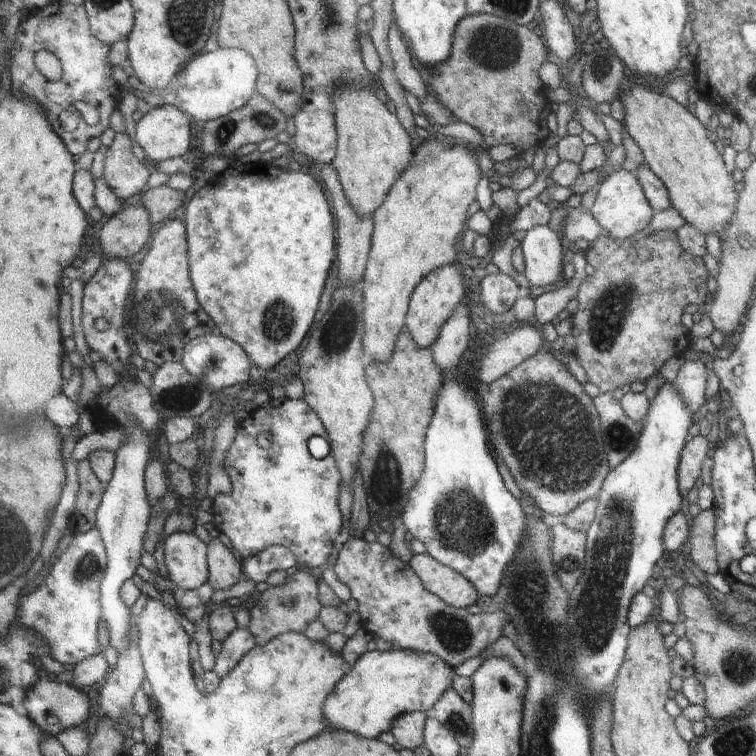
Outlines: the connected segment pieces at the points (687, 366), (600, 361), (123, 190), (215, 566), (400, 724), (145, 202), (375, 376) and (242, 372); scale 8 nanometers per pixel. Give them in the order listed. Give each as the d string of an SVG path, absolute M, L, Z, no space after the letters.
M686 360L678 371L674 383L691 411L697 411L705 402L706 379L705 364L700 361Z
M673 230L655 231L646 239L642 239L639 245L647 248L650 252L650 258L643 261L638 258L638 247L634 242L616 242L608 235L600 235L585 252L588 263L595 267L595 273L592 276L587 276L587 280L579 287L577 299L577 310L572 315L574 327L571 334L576 338L576 348L573 350L577 361L583 366L586 371L586 376L589 382L596 385L600 393L612 393L616 388L628 390L630 384L636 384L636 380L646 382L652 380L652 376L660 376L660 372L664 372L664 368L668 368L668 360L672 360L673 356L684 357L684 354L692 349L692 331L684 326L684 312L688 312L688 308L692 308L692 304L702 305L709 301L706 281L709 277L708 269L704 265L702 257L694 256L690 251L685 251L677 237L677 232Z
M116 133L113 144L105 153L102 178L125 203L136 200L136 194L142 194L148 176L150 170L140 160L136 160L136 156L130 150L128 135Z
M214 532L212 539L208 542L209 555L208 564L211 569L208 584L212 591L228 590L232 588L240 578L240 563L230 550L220 542L218 533Z
M414 711L404 713L394 720L391 732L397 740L397 746L402 748L418 748L423 743L423 730L430 713Z
M160 185L149 188L138 200L142 206L148 208L152 224L162 224L174 214L174 210L178 210L178 206L184 204L184 198L184 192L172 190L168 185Z
M406 328L398 336L398 342L392 351L392 358L384 362L368 364L368 384L376 392L376 412L372 412L372 424L364 432L364 456L360 456L359 475L363 478L365 493L369 504L370 527L376 531L390 530L396 516L401 517L410 488L420 478L424 468L424 436L430 424L436 392L442 386L442 370L433 356L432 348L421 347Z
M215 331L190 340L183 352L181 363L189 373L192 373L192 376L198 377L203 383L208 384L212 388L212 392L215 393L224 387L248 380L250 360L246 353L247 351L236 341Z

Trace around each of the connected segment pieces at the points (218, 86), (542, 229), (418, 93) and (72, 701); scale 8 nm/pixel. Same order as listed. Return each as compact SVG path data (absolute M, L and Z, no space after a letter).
M218 48L214 52L204 52L191 60L183 68L174 88L179 107L195 120L208 120L226 116L229 112L242 108L253 97L258 78L255 60L238 48Z
M534 226L521 241L524 276L534 286L552 286L562 282L562 244L548 226Z
M396 23L391 24L387 41L402 88L411 92L421 102L427 96L427 85L418 70L412 65L410 52L404 43L403 32Z
M49 676L29 693L25 704L29 715L50 735L57 735L67 728L85 726L91 707L82 689Z

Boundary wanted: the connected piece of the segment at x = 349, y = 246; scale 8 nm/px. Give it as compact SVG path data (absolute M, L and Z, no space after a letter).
M332 163L320 168L320 180L328 188L329 198L332 199L332 208L336 215L336 228L339 229L339 259L340 278L342 282L356 282L360 280L362 272L366 272L370 261L370 238L374 238L374 218L370 215L360 215L356 208L352 208L344 196L344 188L339 180L339 174Z

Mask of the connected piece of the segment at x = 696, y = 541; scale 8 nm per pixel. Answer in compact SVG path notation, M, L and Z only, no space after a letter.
M712 509L701 511L690 518L690 558L702 572L719 572L717 548L715 547L716 516Z

